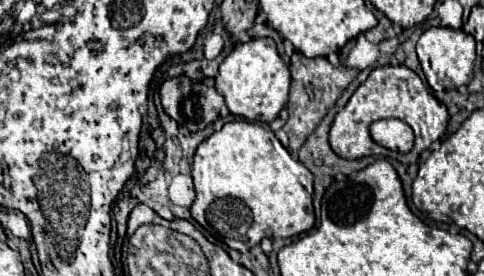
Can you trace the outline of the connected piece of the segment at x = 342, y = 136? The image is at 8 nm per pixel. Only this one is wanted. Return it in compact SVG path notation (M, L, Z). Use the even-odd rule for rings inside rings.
M385 65L385 67L373 69L369 73L367 81L361 83L359 89L351 95L345 109L337 113L337 117L331 125L331 131L329 131L329 141L331 141L333 151L343 159L377 155L377 157L395 157L401 163L415 163L419 159L421 151L425 151L433 141L437 141L439 137L445 135L447 123L449 123L447 107L441 101L437 101L437 97L425 87L425 83L421 81L421 77L415 71L411 71L405 65ZM389 117L405 121L415 133L415 145L407 155L381 147L369 135L369 127L373 121L389 119Z

